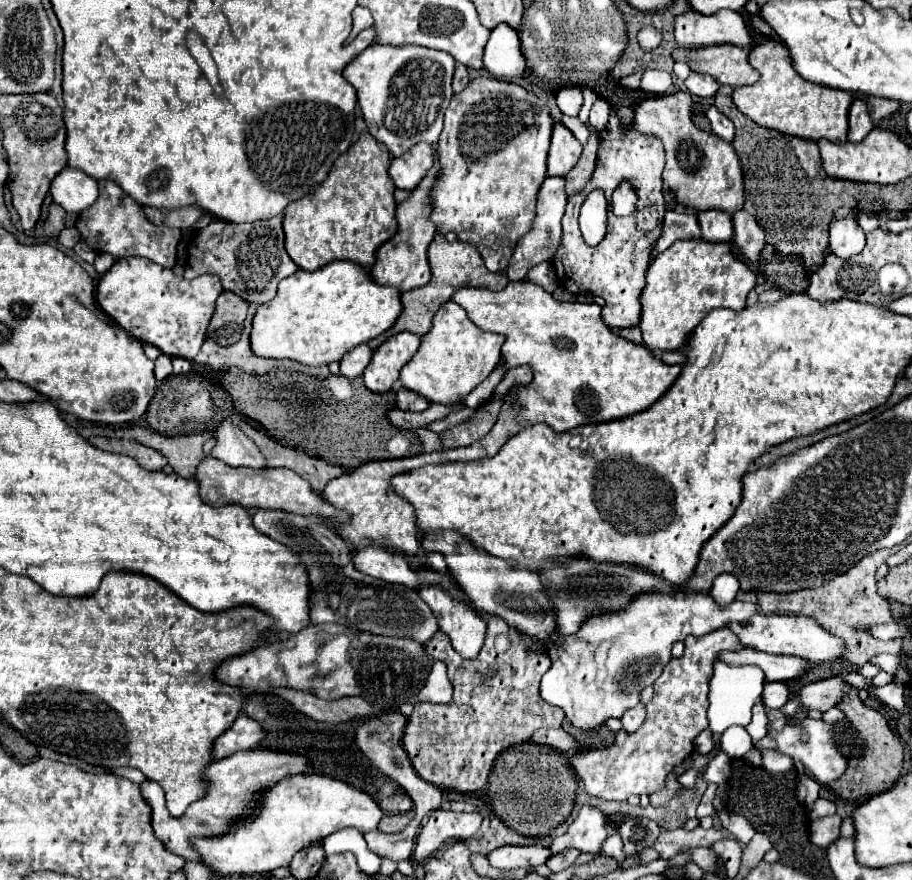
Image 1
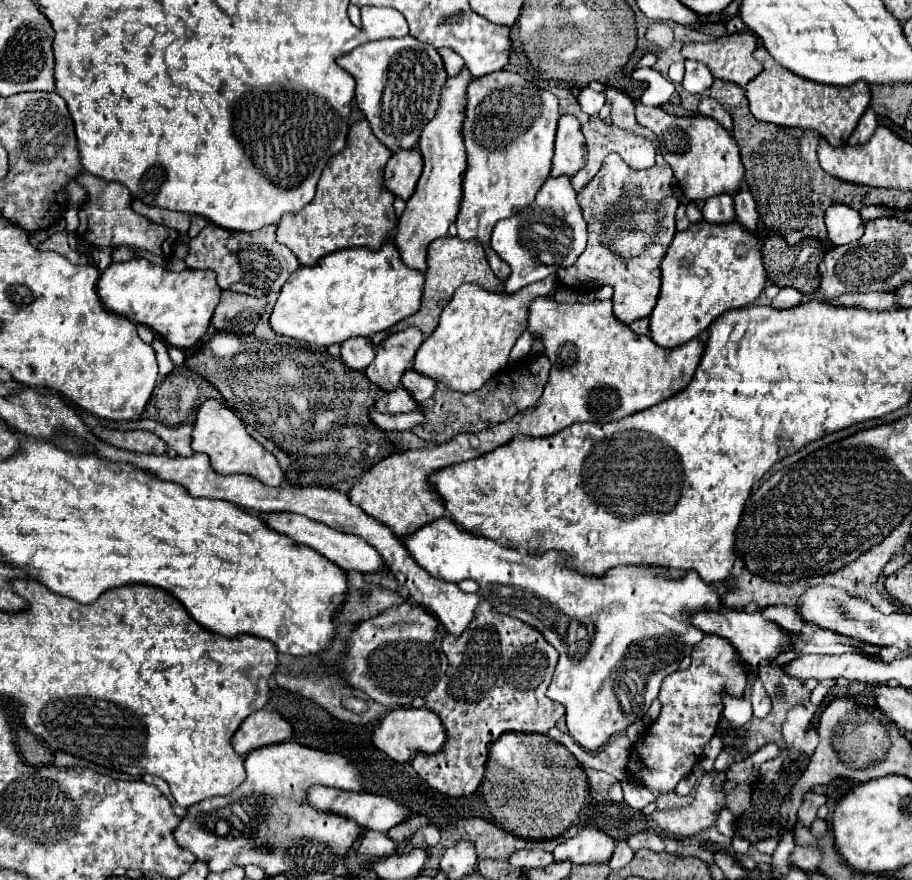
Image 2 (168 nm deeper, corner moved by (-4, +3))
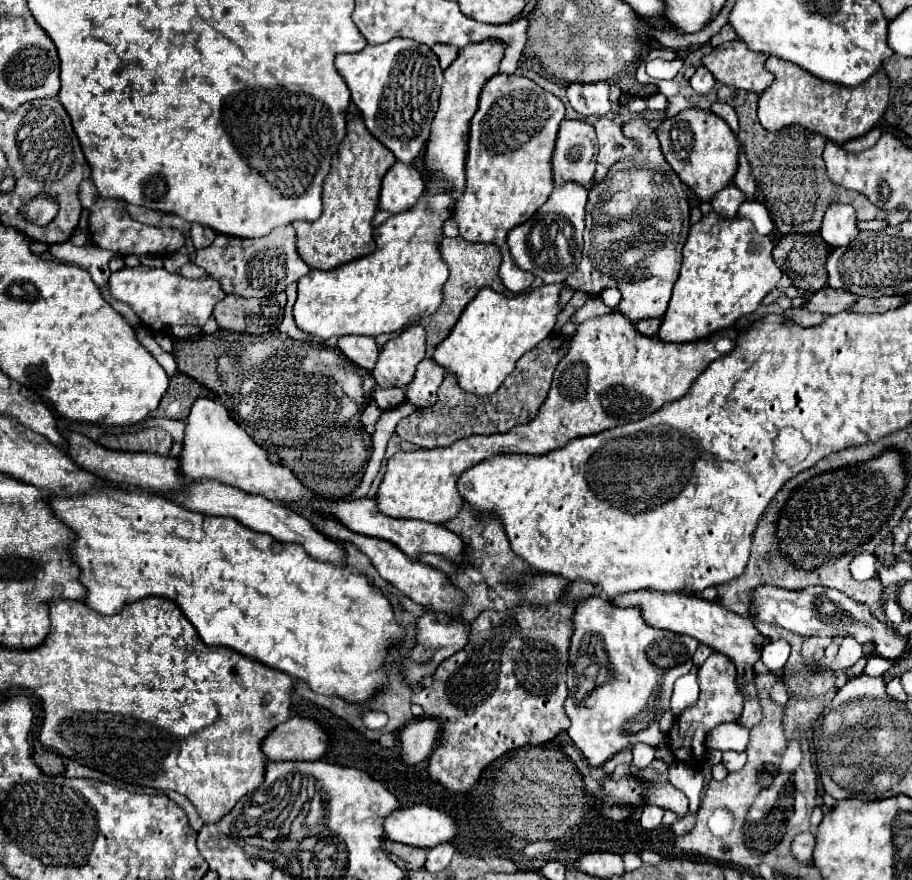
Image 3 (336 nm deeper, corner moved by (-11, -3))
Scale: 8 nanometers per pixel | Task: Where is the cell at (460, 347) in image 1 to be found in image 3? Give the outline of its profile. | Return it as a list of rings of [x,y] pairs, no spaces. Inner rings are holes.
[[[554,283],[542,285],[530,293],[504,297],[490,287],[484,287],[466,305],[458,323],[454,325],[450,335],[434,349],[430,359],[442,369],[454,373],[466,393],[494,393],[502,385],[502,381],[514,371],[516,361],[550,335],[556,323],[556,315],[560,311],[560,289],[562,283]]]

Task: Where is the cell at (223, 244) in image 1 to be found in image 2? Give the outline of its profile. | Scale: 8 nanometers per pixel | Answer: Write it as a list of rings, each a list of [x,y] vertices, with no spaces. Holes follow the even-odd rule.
[[[209,223],[195,239],[191,239],[185,263],[189,269],[215,271],[221,289],[247,293],[253,297],[269,295],[271,291],[279,291],[289,275],[299,267],[297,257],[275,239],[275,229],[277,227],[271,225],[253,233],[241,233],[227,231]]]

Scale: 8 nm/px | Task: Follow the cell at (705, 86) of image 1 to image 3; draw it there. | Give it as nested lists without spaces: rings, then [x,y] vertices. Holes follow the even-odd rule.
[[[700,65],[698,69],[696,69],[696,73],[692,75],[692,79],[690,79],[690,87],[694,89],[694,93],[698,93],[698,95],[706,95],[706,93],[710,93],[710,89],[716,85],[716,79],[714,79],[714,75],[704,67],[704,65]]]

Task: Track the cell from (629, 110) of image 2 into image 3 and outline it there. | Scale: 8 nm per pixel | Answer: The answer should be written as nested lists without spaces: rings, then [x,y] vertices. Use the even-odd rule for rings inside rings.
[[[644,119],[626,121],[622,129],[626,137],[640,139],[640,143],[646,145],[646,159],[658,161],[658,165],[638,165],[636,161],[616,163],[606,179],[590,189],[584,257],[576,273],[566,279],[566,285],[588,295],[598,295],[606,287],[618,287],[622,291],[618,311],[632,323],[638,323],[642,319],[662,317],[668,307],[672,287],[678,279],[678,275],[674,275],[674,261],[678,261],[678,265],[682,263],[682,247],[690,229],[690,209],[682,181],[666,163],[656,133]],[[612,273],[624,275],[614,277]],[[668,275],[672,281],[666,281]]]

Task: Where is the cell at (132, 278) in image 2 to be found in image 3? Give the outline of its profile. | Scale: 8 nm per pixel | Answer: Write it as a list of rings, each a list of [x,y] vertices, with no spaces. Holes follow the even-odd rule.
[[[124,267],[110,275],[110,293],[114,299],[132,307],[144,325],[154,331],[168,331],[170,337],[190,339],[202,333],[204,323],[212,317],[214,307],[224,299],[224,291],[214,277],[186,279],[178,273],[170,273],[164,267]]]

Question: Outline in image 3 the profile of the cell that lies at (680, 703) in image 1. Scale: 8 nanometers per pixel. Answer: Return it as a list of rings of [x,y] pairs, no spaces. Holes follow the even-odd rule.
[[[712,653],[706,663],[698,669],[698,685],[700,685],[700,697],[696,701],[696,705],[686,707],[678,719],[674,721],[674,727],[670,729],[668,737],[670,737],[670,749],[676,757],[678,763],[686,765],[686,767],[694,767],[698,763],[698,769],[704,765],[706,761],[706,735],[718,727],[720,723],[726,721],[738,721],[738,717],[742,715],[742,707],[744,707],[744,697],[740,691],[740,683],[738,683],[738,673],[736,673],[736,665],[722,653]]]

